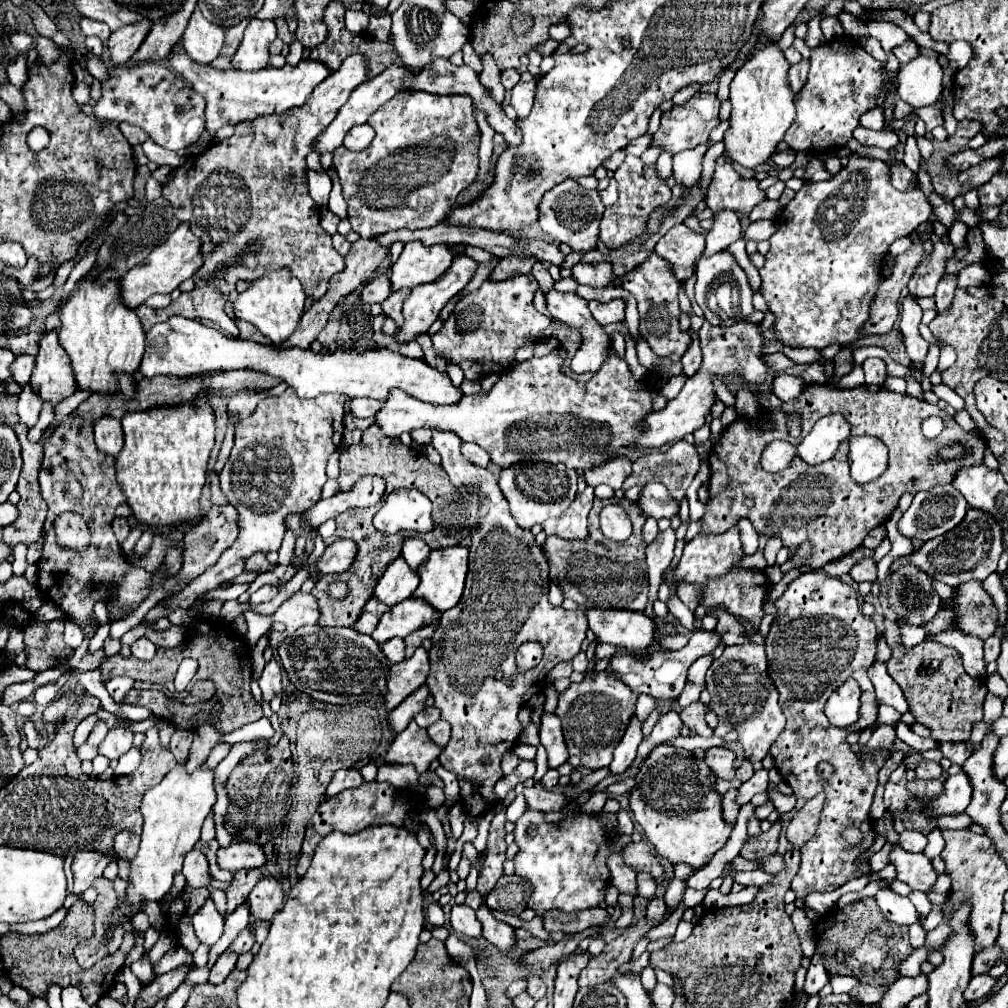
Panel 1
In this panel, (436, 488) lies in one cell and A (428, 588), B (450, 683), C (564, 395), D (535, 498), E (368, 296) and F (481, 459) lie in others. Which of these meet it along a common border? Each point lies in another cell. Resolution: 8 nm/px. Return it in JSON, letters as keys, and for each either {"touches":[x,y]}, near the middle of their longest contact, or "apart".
{"A":{"touches":[445,547]},"B":{"touches":[461,487]},"C":{"touches":[383,433]},"D":"apart","E":"apart","F":"apart"}

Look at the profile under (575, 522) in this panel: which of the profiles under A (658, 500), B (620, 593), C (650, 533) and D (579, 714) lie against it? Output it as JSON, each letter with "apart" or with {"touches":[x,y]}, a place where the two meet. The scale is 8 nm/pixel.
{"A":"apart","B":{"touches":[587,529]},"C":"apart","D":"apart"}

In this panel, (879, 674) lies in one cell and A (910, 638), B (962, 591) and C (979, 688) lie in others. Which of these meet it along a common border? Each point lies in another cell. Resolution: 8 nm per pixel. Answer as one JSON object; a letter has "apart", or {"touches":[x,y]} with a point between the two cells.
{"A":"apart","B":"apart","C":{"touches":[898,685]}}

